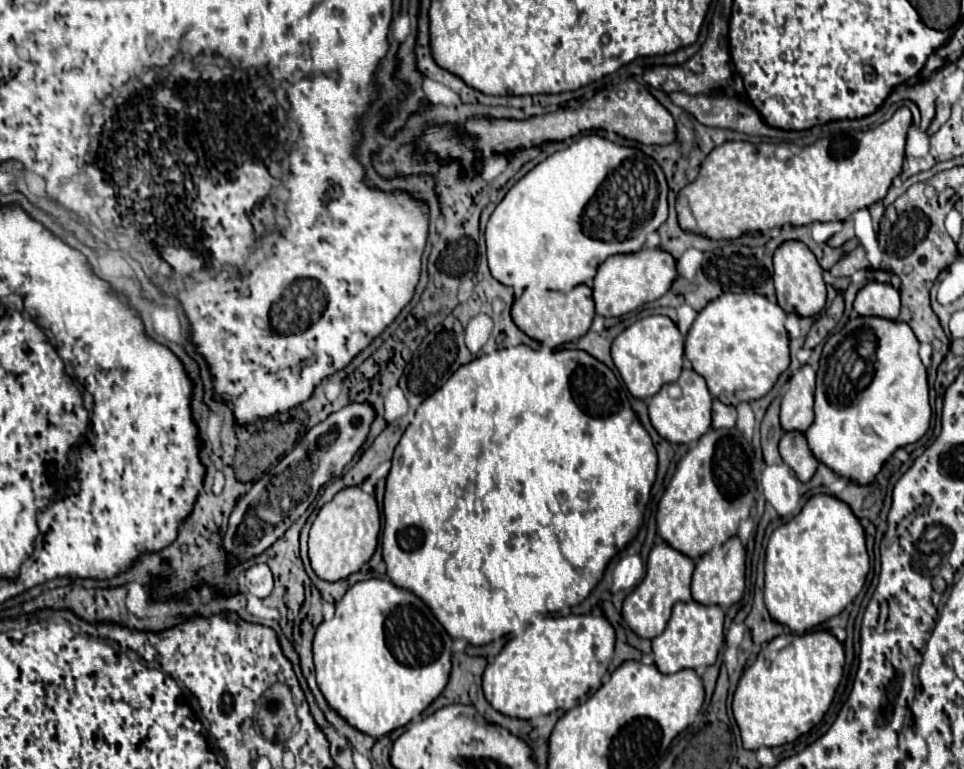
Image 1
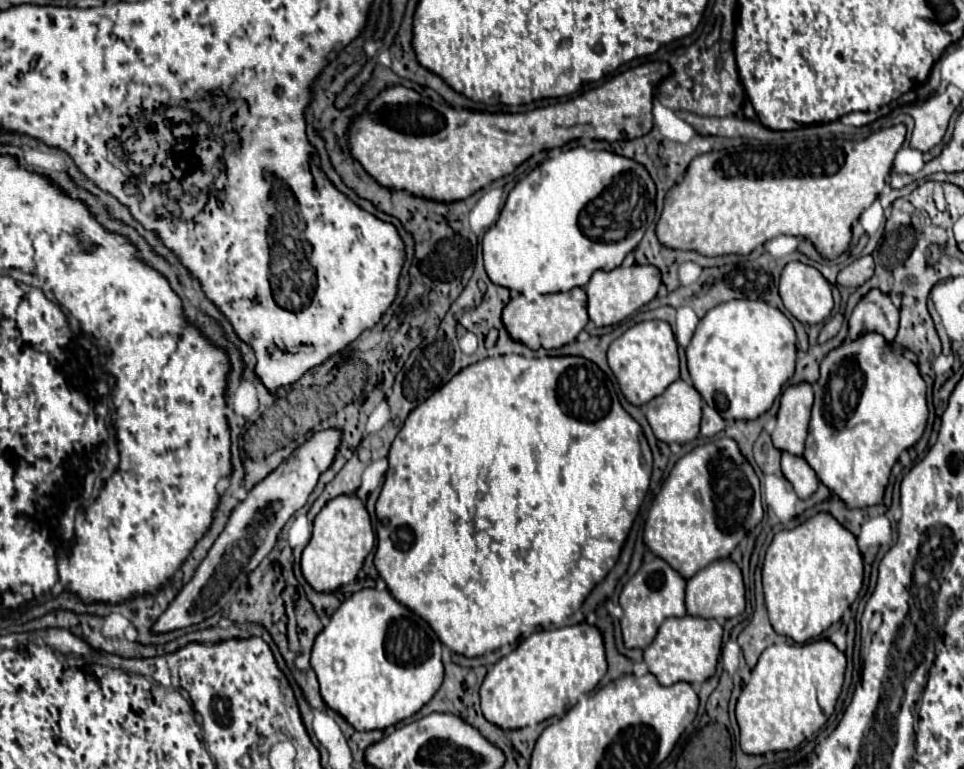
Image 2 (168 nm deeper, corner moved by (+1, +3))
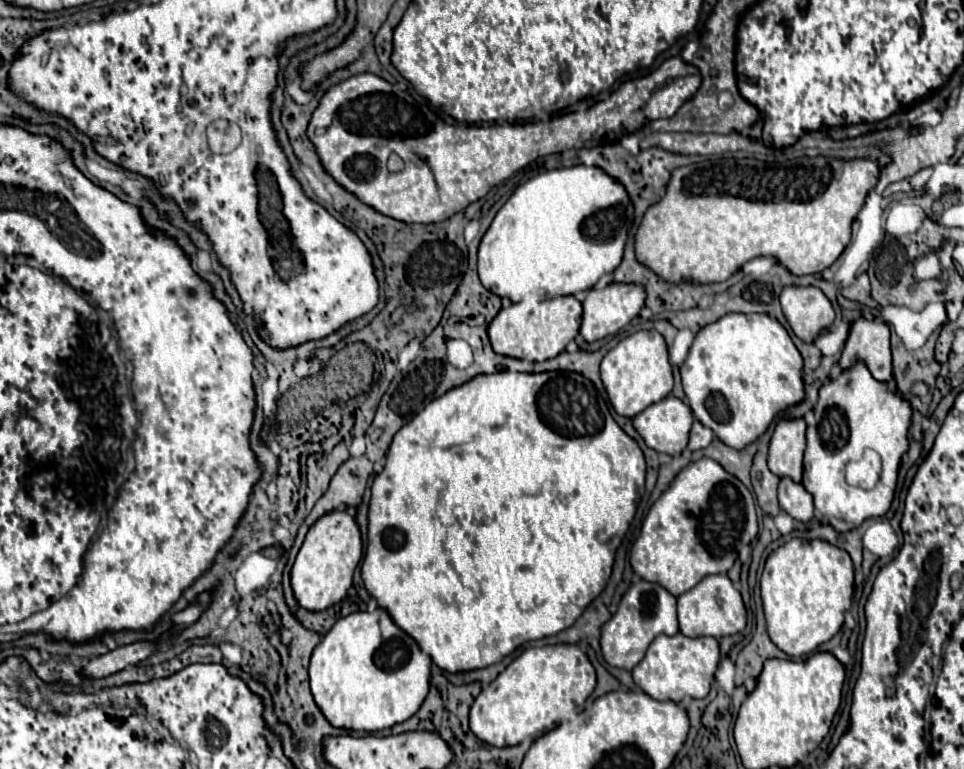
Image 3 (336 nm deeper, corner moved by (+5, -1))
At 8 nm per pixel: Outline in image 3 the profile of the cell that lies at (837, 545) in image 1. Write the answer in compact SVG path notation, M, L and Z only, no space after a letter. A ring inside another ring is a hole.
M795 538L767 558L761 576L761 598L773 644L787 656L807 656L843 626L843 614L853 600L853 562L845 550L823 540L801 542Z

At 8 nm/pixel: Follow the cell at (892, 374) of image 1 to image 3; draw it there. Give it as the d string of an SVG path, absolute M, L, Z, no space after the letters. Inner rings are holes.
M863 362L843 370L835 380L825 382L813 410L815 424L807 428L807 450L803 460L803 486L813 496L815 508L825 522L839 534L861 526L867 518L883 516L895 494L901 456L907 452L907 430L911 426L911 406L897 392L889 392L885 382L873 380ZM873 448L883 460L883 474L873 490L861 490L845 482L845 464L849 456L861 456L861 450Z

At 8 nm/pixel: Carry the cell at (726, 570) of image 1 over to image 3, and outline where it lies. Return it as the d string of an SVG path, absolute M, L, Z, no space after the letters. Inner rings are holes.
M727 574L707 576L695 588L687 590L677 598L677 614L679 614L679 632L687 638L713 636L717 640L725 636L733 636L747 626L747 612L741 600L739 590L733 586Z

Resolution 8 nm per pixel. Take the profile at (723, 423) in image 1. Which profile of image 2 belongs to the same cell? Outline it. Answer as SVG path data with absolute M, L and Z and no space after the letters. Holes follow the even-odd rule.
M703 406L703 420L701 420L701 434L703 436L715 436L725 428L725 420L713 410L711 406Z

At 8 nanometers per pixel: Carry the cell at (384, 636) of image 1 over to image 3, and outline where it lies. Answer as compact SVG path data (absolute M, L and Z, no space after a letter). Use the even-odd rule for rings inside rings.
M377 608L373 614L353 612L337 620L335 626L323 636L321 644L313 650L309 666L311 694L323 716L335 728L375 732L405 722L419 710L429 692L429 670L431 658L419 650L417 642L409 634L395 626L383 608Z

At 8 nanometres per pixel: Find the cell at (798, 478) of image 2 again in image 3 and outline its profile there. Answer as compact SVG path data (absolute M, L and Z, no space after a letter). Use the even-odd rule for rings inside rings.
M789 478L779 482L779 504L791 518L799 522L809 522L815 516L811 494L803 488L803 484L795 484Z

